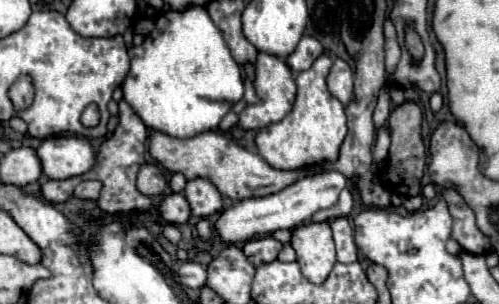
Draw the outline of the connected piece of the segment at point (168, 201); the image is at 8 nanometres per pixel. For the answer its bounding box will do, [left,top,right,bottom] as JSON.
[159,194,191,224]

